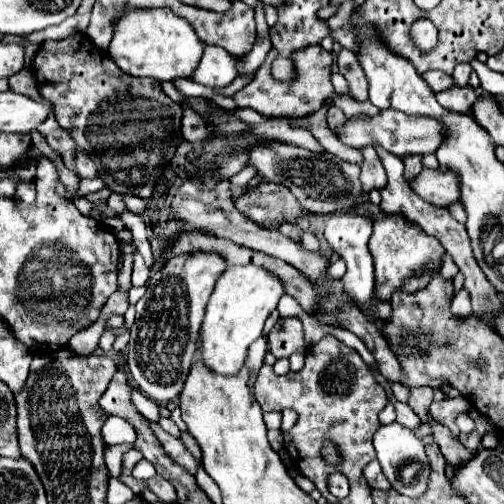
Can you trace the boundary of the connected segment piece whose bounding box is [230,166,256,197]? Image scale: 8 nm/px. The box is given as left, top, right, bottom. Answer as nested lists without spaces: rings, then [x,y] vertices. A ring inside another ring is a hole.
[[[247,166],[237,175],[230,179],[232,195],[235,197],[240,196],[247,188],[252,178],[256,176],[256,170],[253,166]]]

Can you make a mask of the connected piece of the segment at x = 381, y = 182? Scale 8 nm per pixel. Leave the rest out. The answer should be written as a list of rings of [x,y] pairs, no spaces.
[[[371,146],[361,148],[363,164],[361,164],[361,186],[363,186],[363,198],[371,190],[381,190],[387,184],[387,175],[377,152]]]

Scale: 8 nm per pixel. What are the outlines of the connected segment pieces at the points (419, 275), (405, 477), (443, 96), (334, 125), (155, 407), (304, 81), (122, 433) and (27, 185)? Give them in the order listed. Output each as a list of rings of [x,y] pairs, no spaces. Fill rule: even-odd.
[[[371,208],[371,214],[377,218],[369,240],[369,252],[375,266],[375,298],[381,302],[389,302],[391,292],[401,290],[413,294],[423,290],[433,278],[435,270],[441,268],[441,256],[445,252],[443,246],[439,246],[435,238],[423,234],[417,224],[411,224],[399,214],[385,214],[377,208]]]
[[[393,422],[389,426],[381,426],[375,436],[373,436],[373,444],[377,450],[377,460],[387,476],[387,480],[391,482],[391,486],[405,496],[419,496],[427,490],[427,482],[429,482],[429,458],[425,454],[425,444],[421,442],[421,438],[415,436],[413,430]]]
[[[453,86],[453,90],[445,90],[436,93],[437,102],[449,112],[459,112],[459,114],[473,114],[473,104],[479,96],[473,92],[471,86],[459,88]]]
[[[330,108],[327,112],[327,124],[330,130],[337,132],[343,125],[343,112],[341,109]]]
[[[133,388],[133,402],[135,402],[135,406],[141,410],[141,414],[147,418],[147,420],[151,420],[151,422],[159,422],[159,418],[161,418],[161,414],[159,414],[159,404],[157,402],[151,402],[147,396],[143,396],[137,388]]]
[[[319,44],[303,48],[303,50],[295,50],[293,66],[297,68],[295,70],[297,74],[291,82],[279,82],[271,76],[271,62],[275,58],[277,58],[277,54],[275,54],[275,48],[272,48],[267,60],[263,62],[263,66],[257,70],[253,82],[233,96],[237,106],[257,110],[259,114],[265,114],[265,116],[307,116],[307,114],[317,112],[327,98],[327,88],[333,88],[331,78],[329,78],[331,64],[333,64],[331,52],[323,50]]]
[[[117,416],[107,418],[101,434],[109,446],[111,444],[133,444],[133,440],[135,440],[133,426],[127,420],[117,418]]]
[[[19,182],[15,198],[23,200],[23,202],[33,202],[35,200],[35,184],[33,182]]]

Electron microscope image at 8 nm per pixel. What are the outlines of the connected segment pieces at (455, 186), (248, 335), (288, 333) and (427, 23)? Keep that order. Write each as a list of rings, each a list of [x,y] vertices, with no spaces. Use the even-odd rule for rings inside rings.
[[[425,168],[415,180],[411,180],[411,188],[427,202],[435,206],[447,208],[453,202],[459,202],[459,180],[457,174],[441,174],[439,170]]]
[[[251,264],[229,266],[219,276],[201,322],[201,344],[197,352],[203,364],[223,376],[237,374],[245,364],[251,342],[263,334],[263,324],[269,312],[277,308],[277,302],[283,294],[283,284],[273,274],[267,274],[267,270],[259,270]]]
[[[279,318],[267,340],[269,352],[275,358],[289,358],[299,350],[299,318]]]
[[[419,20],[415,26],[411,26],[411,38],[415,38],[415,44],[421,50],[431,50],[431,46],[437,42],[437,30],[431,20]]]

